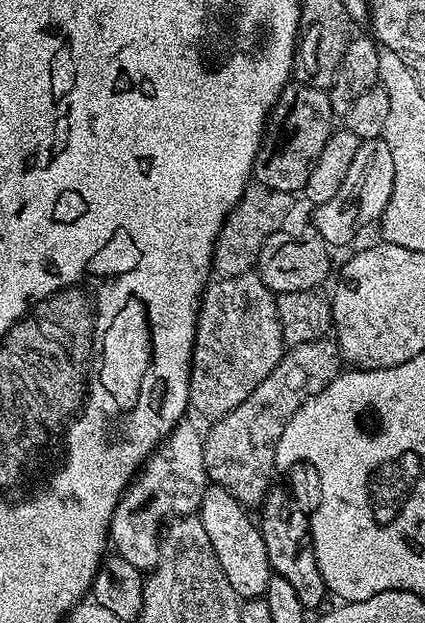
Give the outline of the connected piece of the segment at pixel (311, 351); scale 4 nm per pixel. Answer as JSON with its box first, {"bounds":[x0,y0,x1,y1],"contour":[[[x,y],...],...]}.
{"bounds":[204,337,341,508],"contour":[[[325,337],[309,343],[297,343],[289,346],[285,350],[284,356],[278,361],[278,365],[274,365],[270,377],[266,377],[266,381],[262,381],[262,385],[258,385],[258,389],[254,389],[254,393],[250,393],[250,397],[246,397],[246,401],[242,401],[242,405],[238,405],[238,409],[230,409],[230,413],[226,413],[226,417],[215,420],[209,426],[212,428],[206,431],[204,460],[209,480],[215,486],[230,492],[243,507],[259,508],[270,486],[268,478],[271,477],[272,471],[277,470],[276,450],[278,441],[282,437],[282,429],[286,429],[290,417],[294,417],[296,410],[306,400],[317,395],[322,389],[326,389],[326,385],[330,385],[330,381],[334,381],[341,374],[340,347],[335,338]]]}

